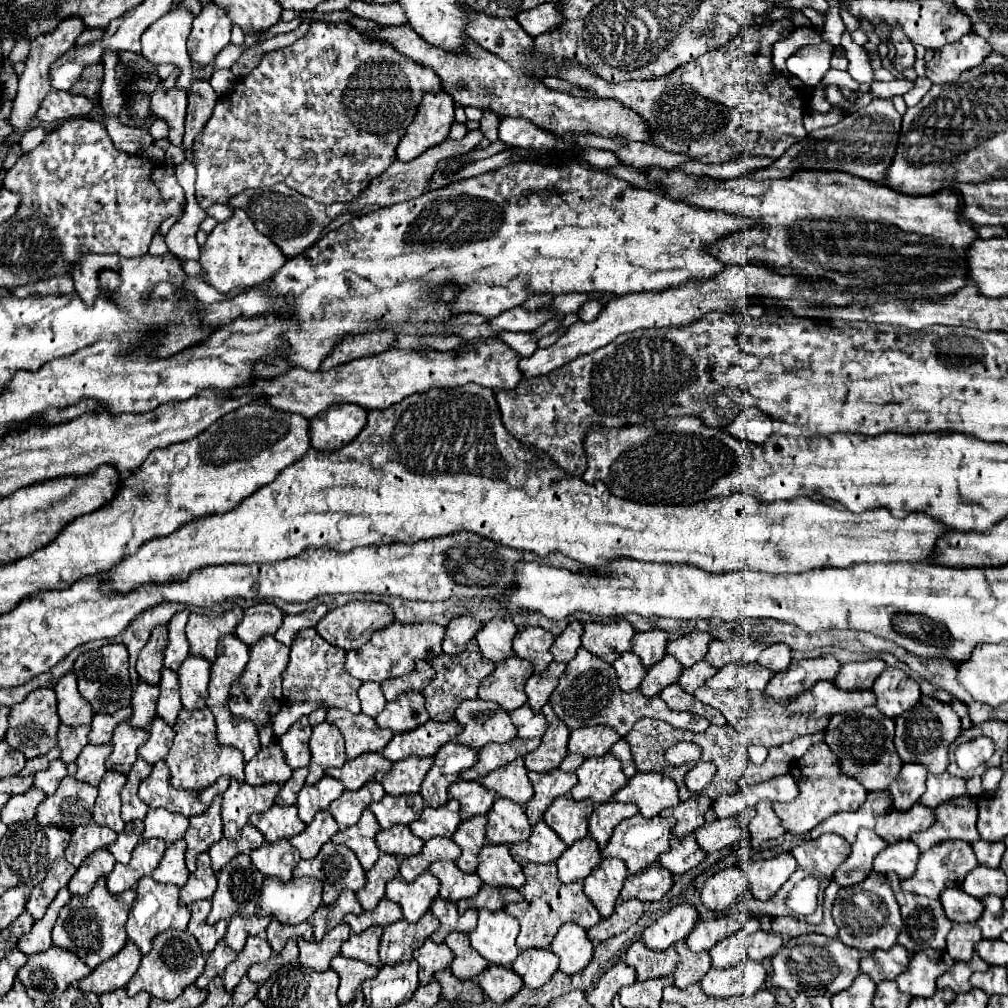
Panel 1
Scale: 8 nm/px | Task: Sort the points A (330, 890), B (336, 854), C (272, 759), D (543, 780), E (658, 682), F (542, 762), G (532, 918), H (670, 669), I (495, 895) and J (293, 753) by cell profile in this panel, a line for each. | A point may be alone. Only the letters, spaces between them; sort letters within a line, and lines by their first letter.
A B
C
D
E H
F
G
I
J

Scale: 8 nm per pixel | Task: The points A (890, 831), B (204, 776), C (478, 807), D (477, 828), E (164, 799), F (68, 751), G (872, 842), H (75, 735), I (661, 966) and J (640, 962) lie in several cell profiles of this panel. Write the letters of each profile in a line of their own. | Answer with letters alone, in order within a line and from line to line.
A
B
C
D
E
F H
G
I J

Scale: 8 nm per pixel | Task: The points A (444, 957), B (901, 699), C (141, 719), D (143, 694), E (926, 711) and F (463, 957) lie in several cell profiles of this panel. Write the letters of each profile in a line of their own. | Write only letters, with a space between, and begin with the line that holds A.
A
B
C D
E
F

